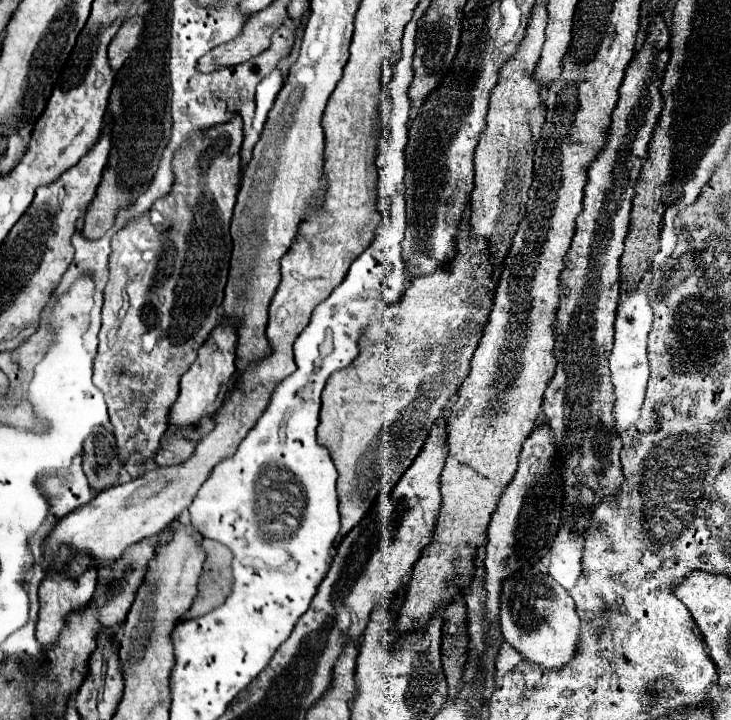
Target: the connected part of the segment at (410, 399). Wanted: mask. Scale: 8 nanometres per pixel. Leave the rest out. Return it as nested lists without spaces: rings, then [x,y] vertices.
[[[466,205],[464,219],[456,233],[456,255],[444,269],[436,269],[430,275],[414,277],[402,299],[388,305],[384,319],[366,329],[360,341],[360,353],[350,367],[330,375],[322,391],[318,441],[330,449],[332,461],[338,469],[338,497],[342,529],[338,541],[368,513],[376,501],[377,515],[390,517],[392,498],[380,494],[380,481],[398,483],[404,471],[412,465],[428,439],[436,419],[448,409],[450,401],[460,391],[470,371],[470,359],[484,335],[488,315],[494,307],[494,289],[498,287],[500,273],[494,271],[490,247],[484,237],[472,237],[470,231],[470,205]]]

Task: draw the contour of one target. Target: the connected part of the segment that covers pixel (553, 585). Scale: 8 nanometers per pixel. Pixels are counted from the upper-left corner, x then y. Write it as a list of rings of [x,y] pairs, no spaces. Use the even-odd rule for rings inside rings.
[[[534,569],[514,573],[514,577],[502,585],[500,629],[504,641],[512,645],[526,661],[550,671],[560,671],[578,653],[580,617],[572,597],[550,575],[538,573]]]

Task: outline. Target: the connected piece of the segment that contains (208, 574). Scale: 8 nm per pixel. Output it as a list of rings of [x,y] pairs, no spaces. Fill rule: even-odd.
[[[204,539],[202,547],[208,557],[204,561],[198,597],[194,599],[194,605],[186,617],[198,617],[220,607],[232,591],[232,551],[212,539]]]

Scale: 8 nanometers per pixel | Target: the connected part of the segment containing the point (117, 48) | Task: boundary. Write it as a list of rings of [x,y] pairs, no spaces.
[[[136,15],[130,21],[126,21],[120,27],[120,31],[116,33],[116,37],[112,39],[112,43],[108,47],[108,59],[110,59],[110,65],[114,71],[118,71],[124,65],[124,61],[130,57],[132,49],[138,45],[142,25],[144,25],[144,19],[140,15]]]

